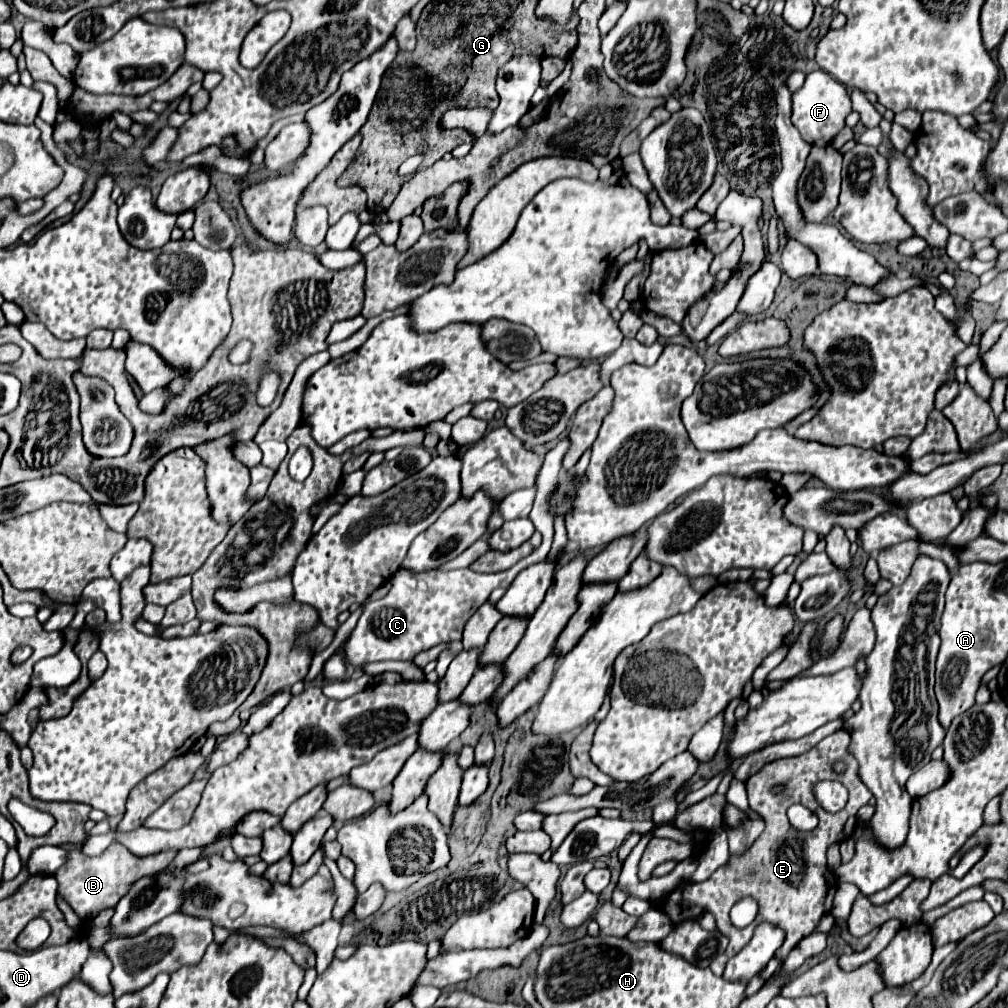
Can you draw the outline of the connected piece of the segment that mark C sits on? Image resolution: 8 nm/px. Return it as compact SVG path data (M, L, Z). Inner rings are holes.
M562 437L554 449L550 449L546 453L544 465L538 471L538 495L536 495L536 503L530 511L530 519L536 525L536 529L542 533L544 543L526 559L522 559L518 565L506 569L506 571L498 571L498 573L490 573L490 575L482 575L482 573L474 573L470 569L456 569L456 571L424 571L424 573L416 573L416 571L404 571L400 569L394 577L392 577L392 587L388 591L386 597L372 601L364 607L362 617L358 619L358 625L354 627L348 643L346 643L346 657L348 663L354 669L362 669L362 665L366 663L374 663L374 661L408 661L414 659L418 653L432 649L434 645L440 643L448 643L448 641L460 641L462 639L462 629L464 623L478 611L480 605L484 605L490 597L490 593L498 587L508 589L510 583L514 581L514 577L534 565L546 559L550 545L552 545L552 535L554 535L554 519L550 515L550 507L546 503L546 499L550 497L550 491L554 491L556 487L556 473L562 471L562 459L566 455L570 447L570 439Z

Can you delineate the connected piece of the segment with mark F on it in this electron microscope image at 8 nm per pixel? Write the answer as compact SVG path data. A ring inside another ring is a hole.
M818 69L806 75L804 85L792 95L792 123L798 127L802 139L810 145L830 143L834 135L844 127L844 119L850 113L850 95L842 83L838 83L832 75Z

